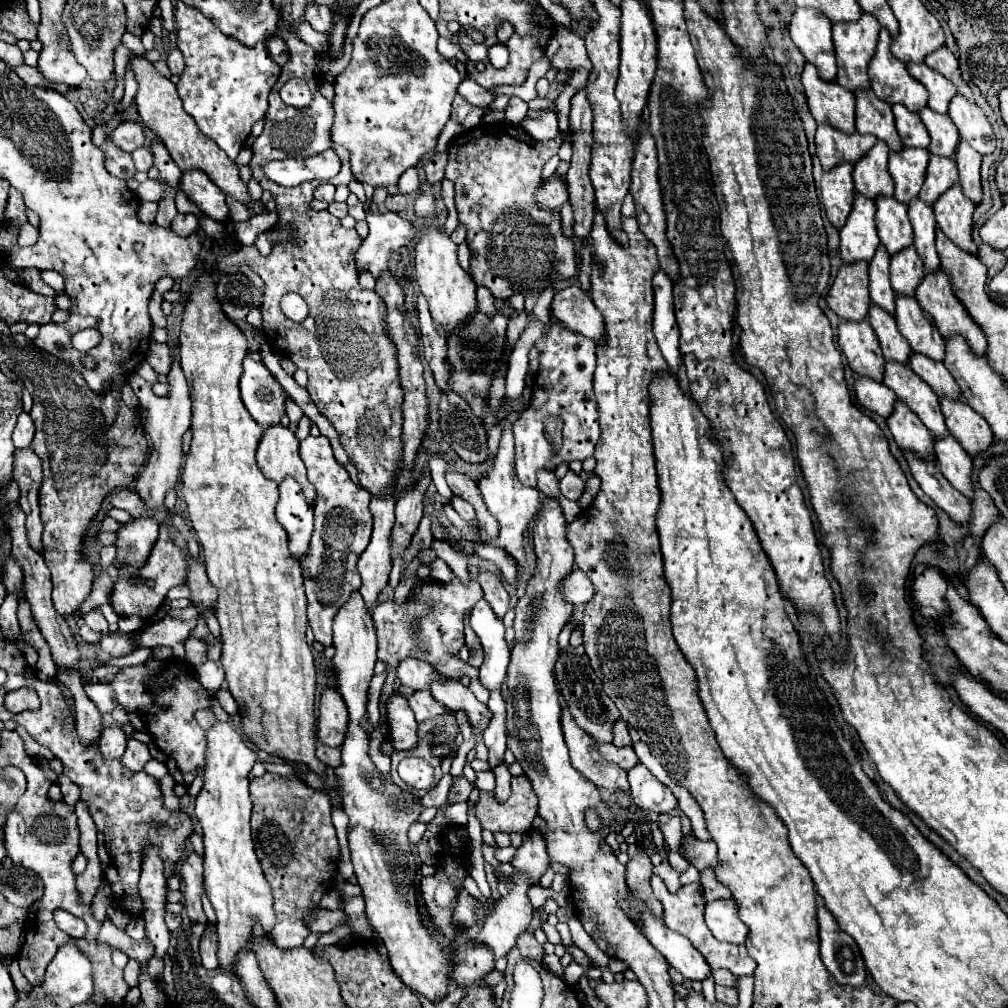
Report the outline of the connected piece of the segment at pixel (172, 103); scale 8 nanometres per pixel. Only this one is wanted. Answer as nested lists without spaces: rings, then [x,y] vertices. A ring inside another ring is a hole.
[[[133,57],[131,59],[131,67],[135,71],[135,79],[139,83],[139,91],[135,95],[135,103],[137,103],[137,111],[141,115],[141,119],[145,121],[145,125],[149,125],[153,129],[153,133],[165,143],[165,147],[169,149],[173,161],[177,163],[177,167],[181,171],[191,171],[191,169],[199,169],[203,173],[207,173],[213,183],[217,187],[221,187],[227,195],[231,195],[233,199],[237,199],[239,203],[243,203],[245,207],[253,209],[255,215],[265,213],[267,207],[263,205],[263,201],[253,201],[249,191],[247,191],[247,183],[241,181],[239,177],[239,167],[235,161],[229,161],[229,157],[225,157],[225,153],[221,153],[221,149],[217,149],[217,145],[213,145],[213,141],[209,141],[209,137],[205,137],[197,125],[193,125],[193,117],[189,117],[189,113],[185,113],[177,87],[163,77],[153,63],[141,59],[141,57]]]

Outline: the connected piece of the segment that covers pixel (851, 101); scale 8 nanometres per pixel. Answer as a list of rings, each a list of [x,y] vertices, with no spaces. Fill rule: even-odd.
[[[807,63],[803,71],[803,87],[811,115],[817,123],[827,123],[843,133],[855,131],[855,95],[835,85],[835,81],[821,81],[817,69]]]

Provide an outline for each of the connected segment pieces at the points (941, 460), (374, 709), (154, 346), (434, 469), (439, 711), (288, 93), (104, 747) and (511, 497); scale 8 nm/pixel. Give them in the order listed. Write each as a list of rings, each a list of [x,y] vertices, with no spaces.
[[[951,437],[935,439],[935,453],[937,453],[937,463],[945,479],[965,497],[973,499],[973,483],[971,483],[971,473],[973,473],[973,461],[961,449],[961,445]]]
[[[386,671],[383,672],[382,674],[375,675],[373,676],[370,682],[368,692],[367,714],[369,717],[369,721],[371,721],[371,724],[373,725],[374,728],[373,732],[371,733],[375,733],[375,731],[379,731],[379,733],[381,733],[377,725],[380,717],[379,697],[381,695],[381,689],[386,679],[386,675],[387,675]]]
[[[151,343],[149,347],[149,355],[147,355],[147,363],[153,367],[155,373],[167,373],[171,369],[171,349],[167,347],[167,343],[159,345],[159,343]]]
[[[429,452],[429,468],[431,470],[432,482],[446,503],[451,503],[452,491],[449,488],[444,473],[447,468],[446,461],[438,453]]]
[[[417,691],[409,697],[409,705],[415,713],[415,719],[419,723],[427,721],[427,719],[433,719],[437,715],[445,715],[445,713],[451,713],[445,705],[441,705],[439,701],[433,699],[433,695],[429,691]]]
[[[291,79],[281,87],[281,99],[291,107],[303,107],[311,101],[311,91],[301,79]]]
[[[119,725],[103,729],[99,739],[99,749],[105,759],[121,759],[125,753],[125,745],[127,745],[127,737]]]
[[[505,419],[505,431],[501,437],[501,445],[497,451],[497,457],[493,461],[493,469],[491,473],[479,481],[479,489],[483,493],[483,499],[489,507],[489,513],[499,521],[501,531],[499,537],[495,541],[489,541],[489,545],[497,545],[501,549],[505,549],[519,565],[525,563],[525,553],[523,553],[523,531],[527,529],[527,525],[533,521],[533,517],[537,515],[537,509],[541,507],[541,493],[535,487],[525,487],[521,485],[521,481],[517,481],[515,475],[515,463],[513,463],[513,431],[509,421]]]

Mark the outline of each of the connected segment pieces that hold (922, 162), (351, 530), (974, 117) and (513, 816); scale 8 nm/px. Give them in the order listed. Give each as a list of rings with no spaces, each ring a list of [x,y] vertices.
[[[903,149],[901,153],[889,153],[889,173],[895,181],[895,199],[899,203],[907,205],[919,195],[925,181],[927,163],[927,149]]]
[[[309,437],[301,441],[299,449],[301,461],[307,469],[307,479],[317,489],[315,509],[315,531],[309,545],[309,555],[301,559],[303,577],[305,577],[305,593],[309,599],[307,615],[313,635],[319,643],[331,645],[331,625],[335,613],[349,599],[349,595],[359,589],[361,577],[357,573],[357,559],[365,551],[371,539],[373,519],[369,513],[371,493],[357,487],[347,469],[335,461],[331,443],[327,437]]]
[[[957,95],[949,105],[949,117],[959,129],[963,141],[967,141],[977,153],[989,155],[995,149],[993,129],[981,107],[971,105],[965,97]]]
[[[525,775],[511,779],[511,797],[505,803],[497,803],[493,795],[481,793],[477,803],[477,817],[483,829],[491,833],[525,833],[537,815],[537,795]]]

